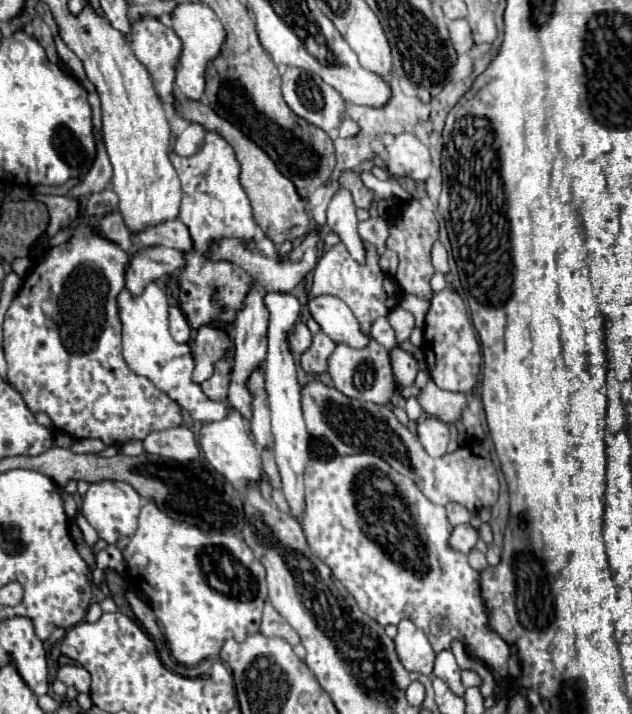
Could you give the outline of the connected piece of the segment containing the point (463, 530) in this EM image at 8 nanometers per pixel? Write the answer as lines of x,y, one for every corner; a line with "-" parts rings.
472,525
454,527
452,537
450,537
450,545
456,551
462,551
464,555
468,555
476,547
476,541
478,541
478,531

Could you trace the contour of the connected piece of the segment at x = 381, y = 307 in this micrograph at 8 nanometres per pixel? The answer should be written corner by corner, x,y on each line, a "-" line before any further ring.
342,243
328,249
316,265
314,283
312,283
310,293
314,297
318,297
318,295
336,295
336,297
340,297
352,309
352,313
358,317
358,321
362,325
362,331
370,333
372,321
380,315
388,315
390,309
402,299
402,291
400,291
396,279
386,275
378,267
378,253
374,251
374,247
370,243
366,243
366,249
368,249
366,265
356,263

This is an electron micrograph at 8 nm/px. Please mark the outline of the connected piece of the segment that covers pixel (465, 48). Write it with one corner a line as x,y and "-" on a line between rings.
454,19
454,21
448,21
448,29
450,29
450,41
454,45
454,49
458,53
468,53
474,45
472,41
472,31
470,31
470,25
466,19

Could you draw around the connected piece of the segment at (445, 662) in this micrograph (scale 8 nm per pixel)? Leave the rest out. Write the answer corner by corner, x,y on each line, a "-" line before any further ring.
442,651
442,653
436,655
434,675
436,675
438,679
446,681
448,687
452,689
452,693
464,695
464,685
460,683
460,667
456,665
456,659
454,659
452,651

